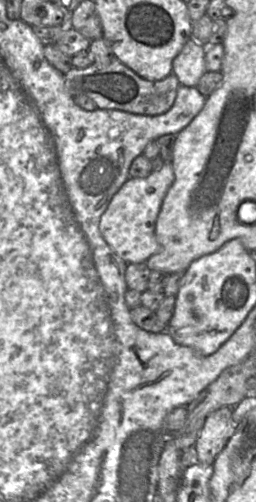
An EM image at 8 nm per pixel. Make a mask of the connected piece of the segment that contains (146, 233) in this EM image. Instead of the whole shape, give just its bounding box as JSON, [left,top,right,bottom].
[99,161,175,264]

